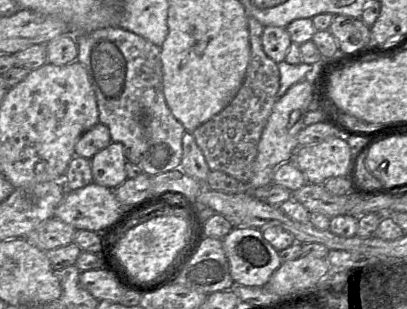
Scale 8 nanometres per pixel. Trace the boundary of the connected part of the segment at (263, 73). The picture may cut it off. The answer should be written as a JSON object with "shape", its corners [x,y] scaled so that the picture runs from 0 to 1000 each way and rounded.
{"shape":[[[609,52],[609,97],[614,194],[592,285],[560,343],[472,427],[516,550],[550,557],[597,592],[612,592],[622,566],[634,463],[688,282],[683,207],[656,181],[644,152],[649,84],[629,58]]]}

